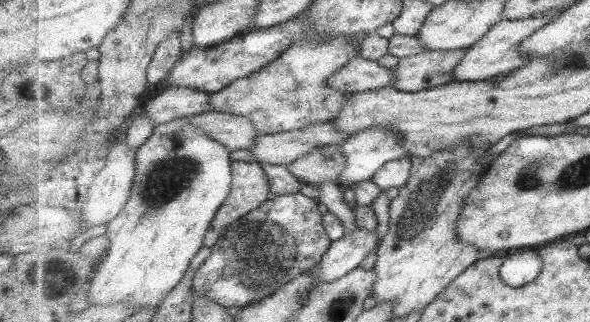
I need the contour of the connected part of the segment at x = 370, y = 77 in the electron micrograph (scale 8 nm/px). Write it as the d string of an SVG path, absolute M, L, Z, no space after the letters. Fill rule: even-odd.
M357 56L351 64L331 76L331 87L343 93L356 94L393 87L397 78L397 71L383 67L379 63L366 57Z

